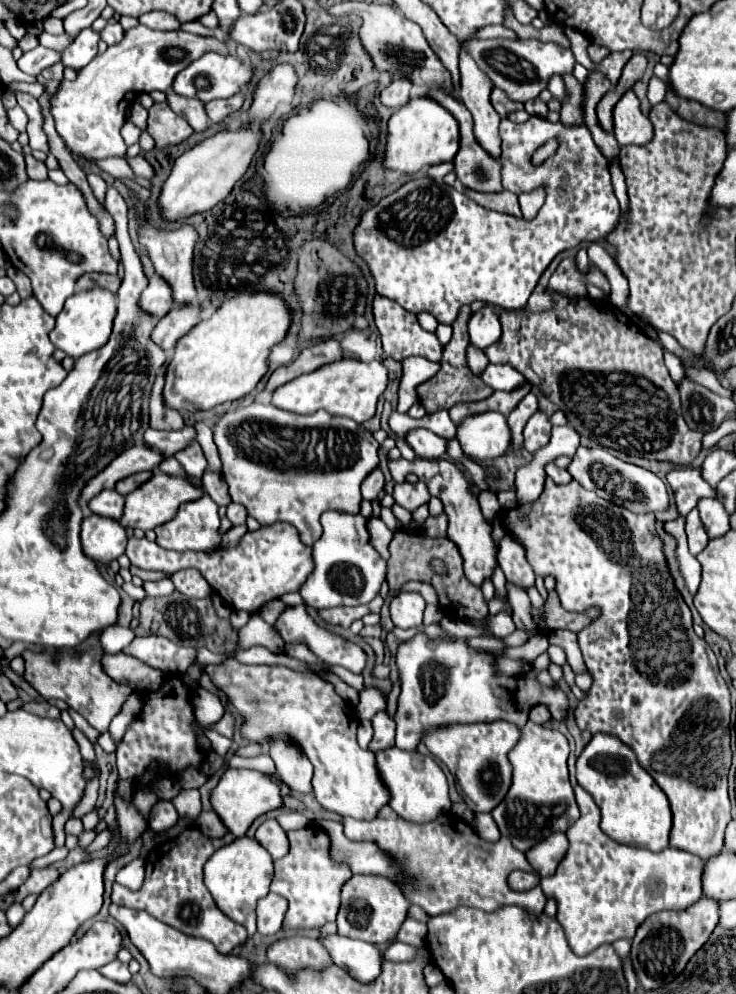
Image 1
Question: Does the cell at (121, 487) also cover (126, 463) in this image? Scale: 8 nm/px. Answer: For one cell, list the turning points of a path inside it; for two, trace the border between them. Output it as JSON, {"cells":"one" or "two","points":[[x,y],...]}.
{"cells":"two","points":[[114,488],[114,486],[117,484],[117,481],[120,481],[125,477],[129,477],[129,475],[134,475],[138,472],[152,472]]}

